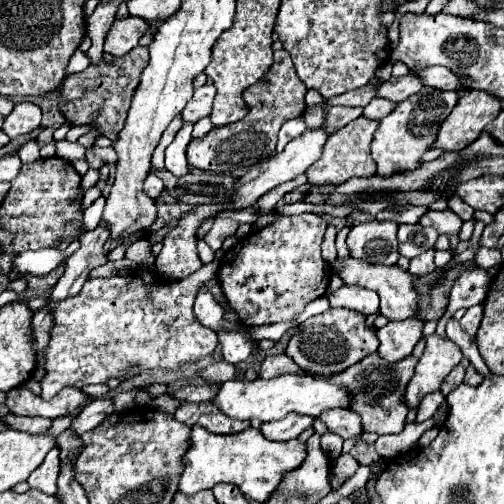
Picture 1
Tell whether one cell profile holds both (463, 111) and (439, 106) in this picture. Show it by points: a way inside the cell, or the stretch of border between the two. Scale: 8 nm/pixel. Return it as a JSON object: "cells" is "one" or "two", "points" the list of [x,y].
{"cells":"two","points":[[433,148],[440,131],[440,126],[442,126],[448,114],[456,106],[460,94]]}

